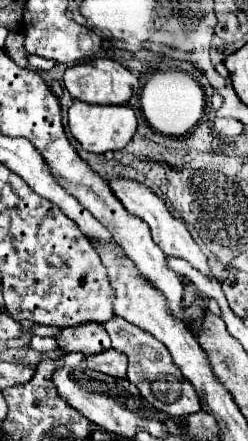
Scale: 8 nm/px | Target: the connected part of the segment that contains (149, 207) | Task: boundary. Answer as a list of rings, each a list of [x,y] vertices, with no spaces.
[[[112,178],[108,186],[110,186],[110,190],[114,192],[114,196],[124,204],[124,208],[126,208],[130,214],[134,214],[134,216],[142,218],[142,220],[150,226],[150,230],[152,230],[152,238],[154,238],[154,242],[162,248],[162,252],[164,252],[164,254],[168,254],[168,256],[176,256],[176,258],[182,258],[182,260],[190,262],[190,264],[192,264],[196,270],[200,270],[202,274],[210,276],[208,260],[206,260],[206,256],[202,254],[200,246],[192,240],[192,236],[190,236],[190,232],[188,232],[186,224],[184,224],[182,220],[178,220],[178,218],[174,218],[174,216],[170,214],[168,206],[164,204],[164,200],[162,200],[162,198],[158,198],[158,196],[156,196],[148,186],[144,186],[144,184],[136,182],[136,180]]]

